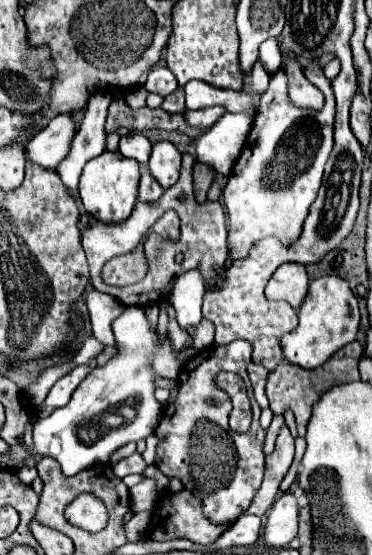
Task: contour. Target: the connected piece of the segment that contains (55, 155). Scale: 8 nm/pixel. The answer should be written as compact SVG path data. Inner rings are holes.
M60 114L44 128L40 134L36 134L32 140L28 140L28 162L36 166L44 166L48 170L54 170L60 160L68 154L70 142L76 134L76 122L68 114Z

